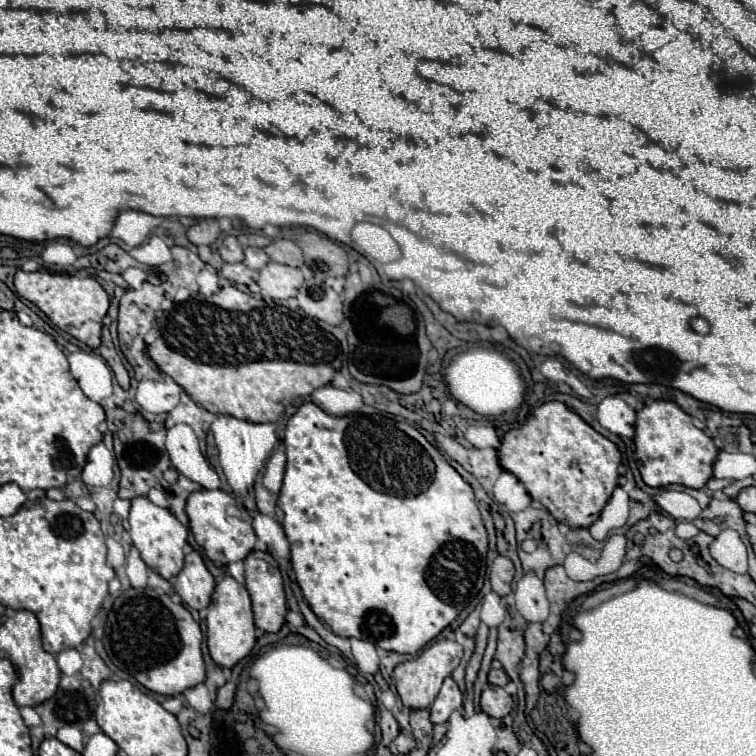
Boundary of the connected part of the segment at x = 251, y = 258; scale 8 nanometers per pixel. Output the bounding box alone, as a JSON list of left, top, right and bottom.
[244,247,270,271]

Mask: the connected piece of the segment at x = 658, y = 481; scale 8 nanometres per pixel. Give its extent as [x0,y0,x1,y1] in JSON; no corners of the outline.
[634,401,718,489]

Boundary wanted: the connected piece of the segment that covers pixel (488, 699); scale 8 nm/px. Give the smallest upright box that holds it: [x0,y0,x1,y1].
[480,687,512,719]

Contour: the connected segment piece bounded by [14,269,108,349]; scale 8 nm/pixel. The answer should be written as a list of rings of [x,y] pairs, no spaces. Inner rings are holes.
[[[18,269],[14,275],[14,287],[18,297],[34,303],[42,313],[48,315],[48,319],[56,327],[60,327],[62,331],[66,331],[68,335],[86,343],[92,349],[100,345],[102,319],[108,311],[108,295],[94,277],[76,277],[76,275],[50,273],[50,271],[26,273]]]

